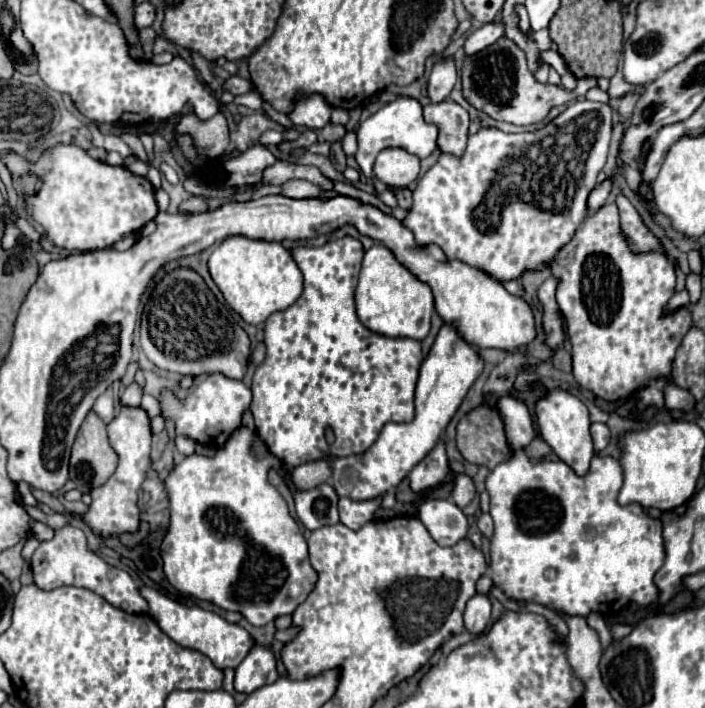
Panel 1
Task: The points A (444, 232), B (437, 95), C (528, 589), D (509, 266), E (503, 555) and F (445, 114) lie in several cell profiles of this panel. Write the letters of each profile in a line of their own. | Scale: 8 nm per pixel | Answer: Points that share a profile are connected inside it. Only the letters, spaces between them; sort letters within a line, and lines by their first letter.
A D
B
C E
F

